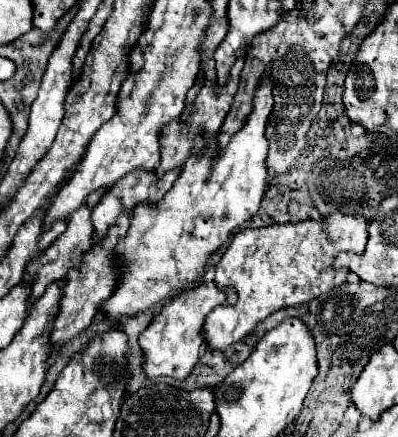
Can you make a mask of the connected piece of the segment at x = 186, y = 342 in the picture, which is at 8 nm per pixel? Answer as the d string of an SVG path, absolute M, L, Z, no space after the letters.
M202 282L196 288L182 292L180 296L168 300L158 316L154 316L152 324L140 334L140 346L144 350L146 362L144 370L150 378L170 376L176 380L184 380L200 358L200 350L204 344L202 328L210 310L220 304L234 304L236 292L232 288L218 288L214 282Z

